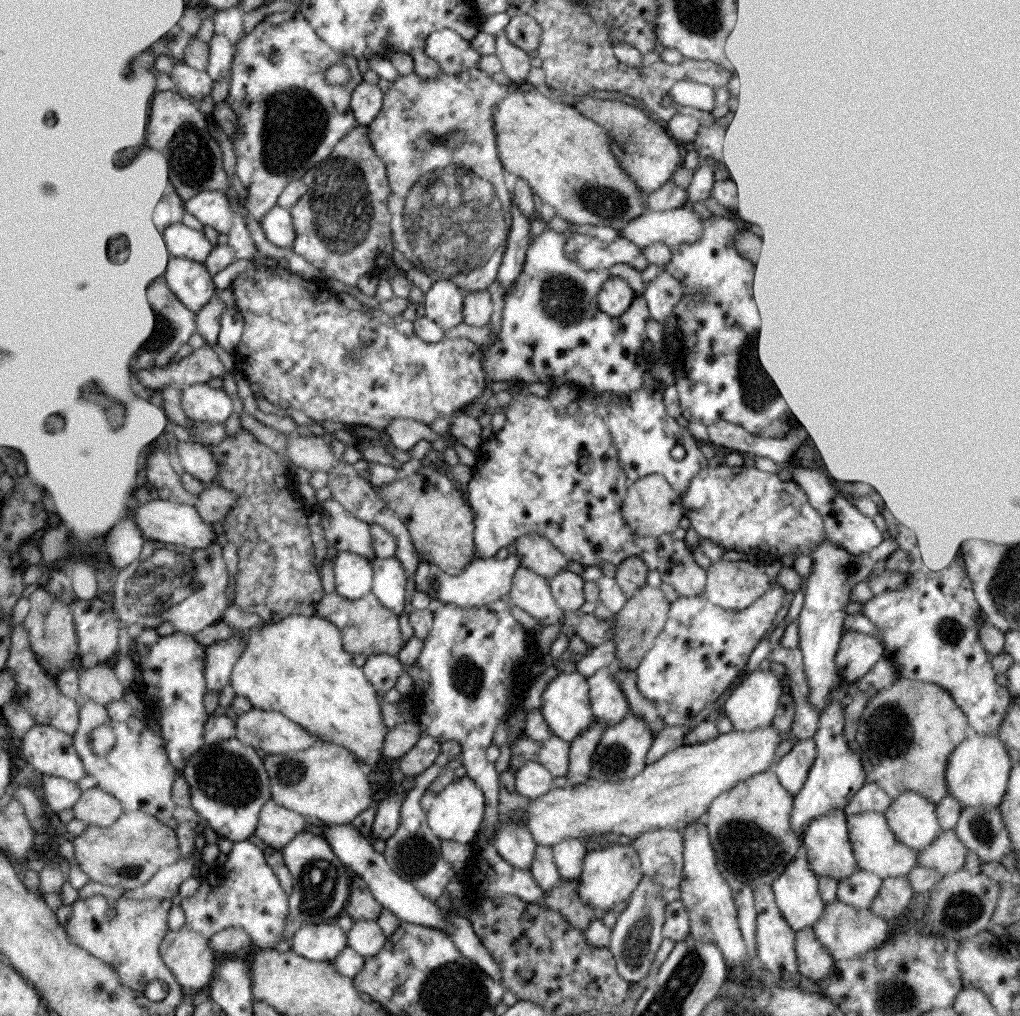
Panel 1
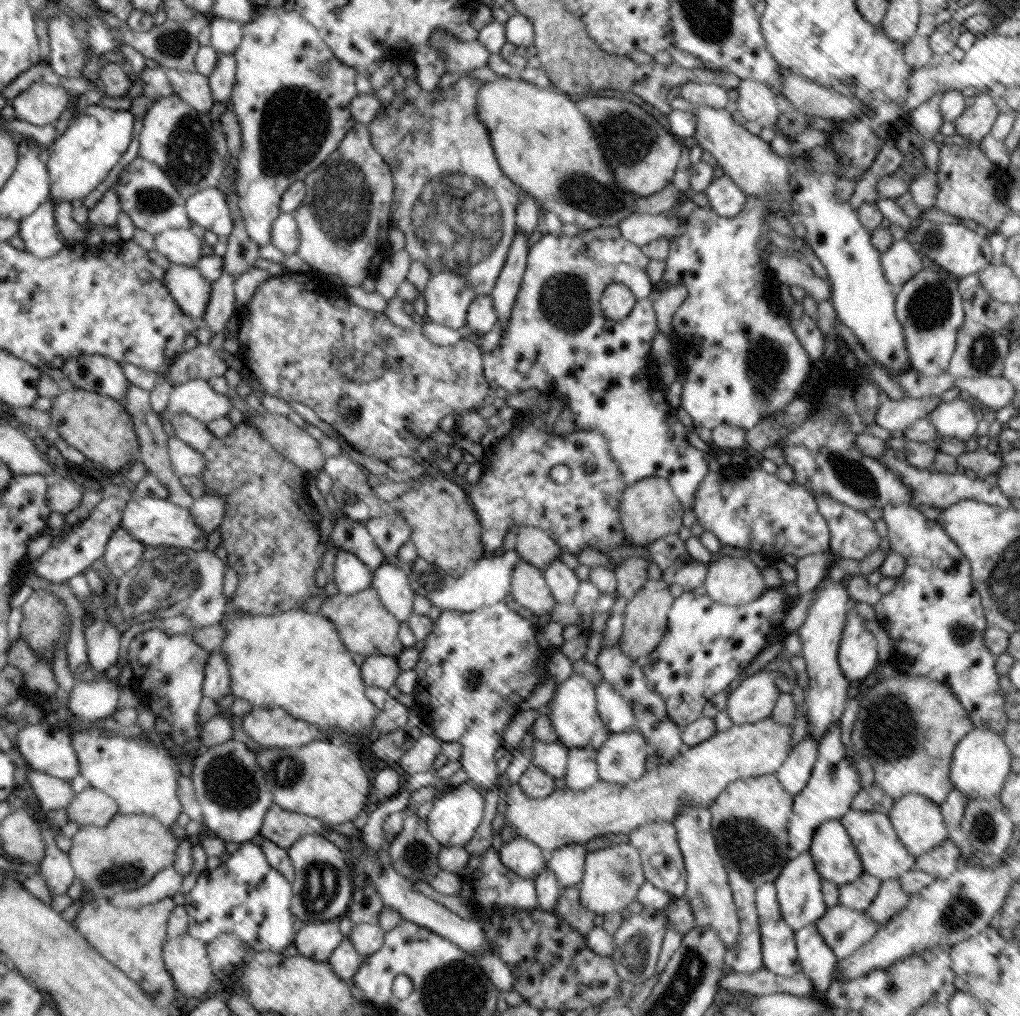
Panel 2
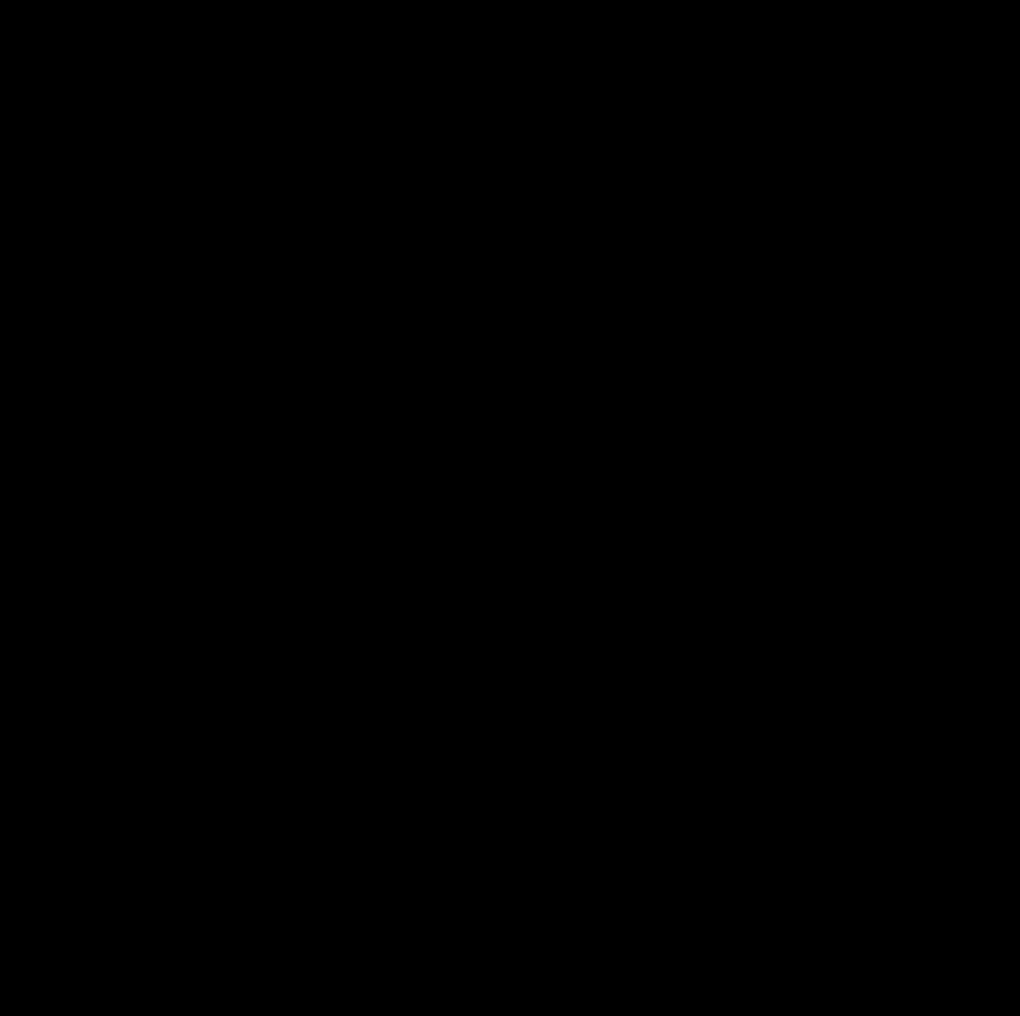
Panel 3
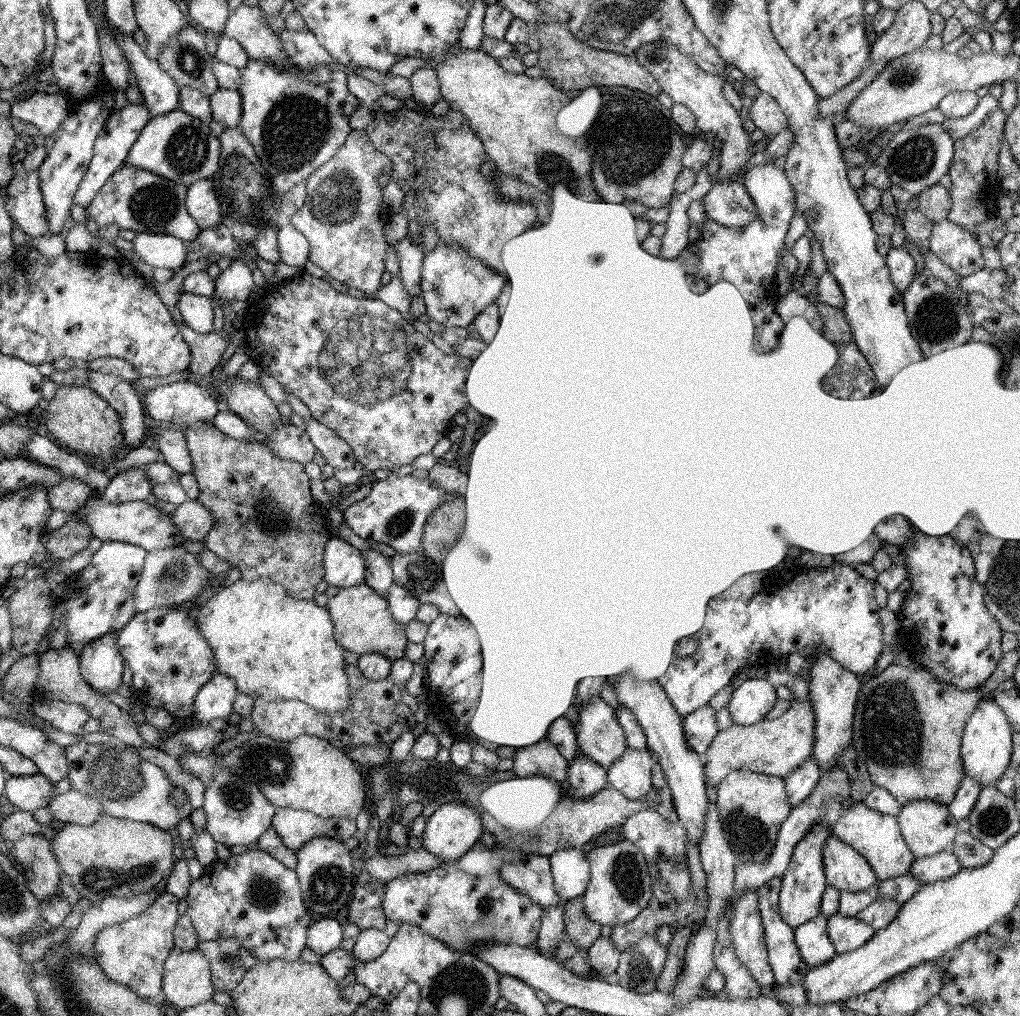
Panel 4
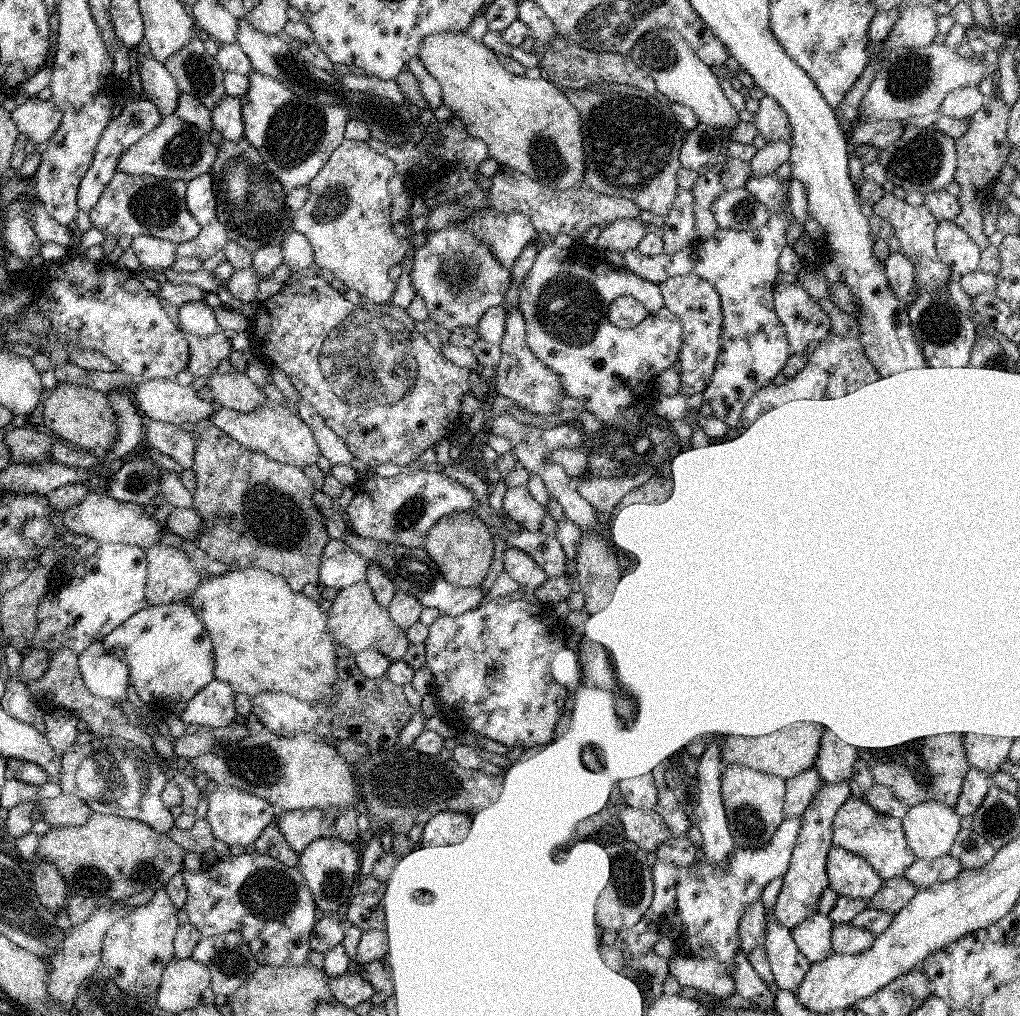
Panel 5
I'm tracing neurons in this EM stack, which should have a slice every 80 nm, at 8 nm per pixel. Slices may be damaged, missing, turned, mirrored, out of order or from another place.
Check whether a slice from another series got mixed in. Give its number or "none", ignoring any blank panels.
none

